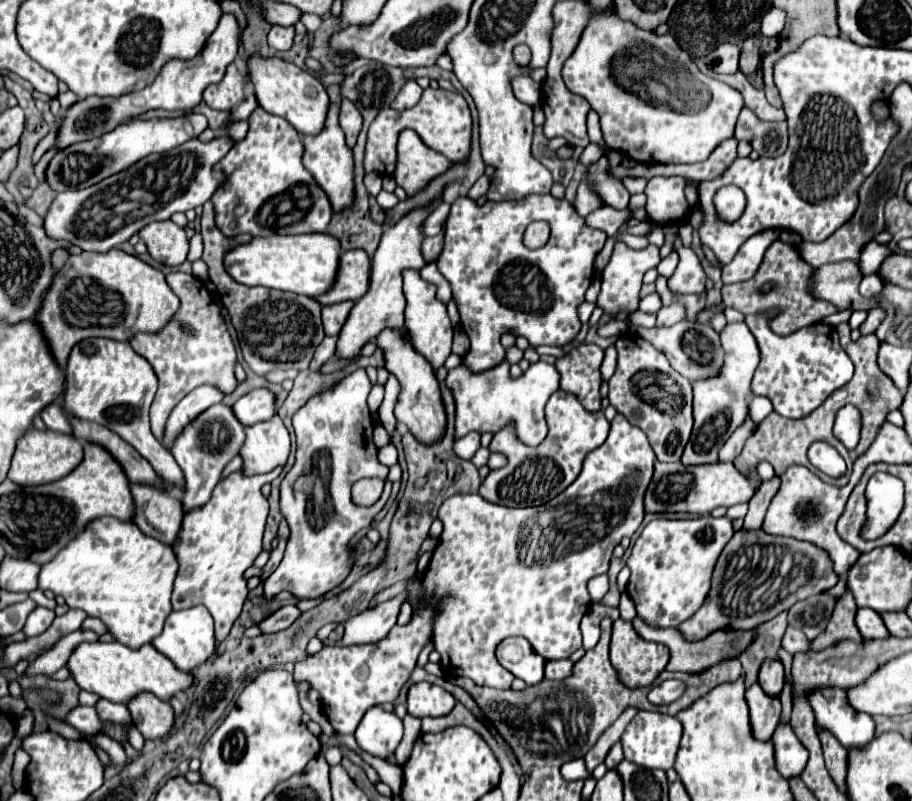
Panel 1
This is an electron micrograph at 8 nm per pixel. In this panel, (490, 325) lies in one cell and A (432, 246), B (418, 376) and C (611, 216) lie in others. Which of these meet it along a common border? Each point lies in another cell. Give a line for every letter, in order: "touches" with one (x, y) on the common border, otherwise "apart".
A: touches (441, 248)
B: apart
C: touches (594, 228)

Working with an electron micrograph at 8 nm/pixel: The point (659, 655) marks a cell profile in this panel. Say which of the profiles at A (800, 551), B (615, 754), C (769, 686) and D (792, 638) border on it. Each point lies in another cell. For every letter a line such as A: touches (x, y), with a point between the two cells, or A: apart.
A: touches (635, 630)
B: apart
C: apart
D: apart

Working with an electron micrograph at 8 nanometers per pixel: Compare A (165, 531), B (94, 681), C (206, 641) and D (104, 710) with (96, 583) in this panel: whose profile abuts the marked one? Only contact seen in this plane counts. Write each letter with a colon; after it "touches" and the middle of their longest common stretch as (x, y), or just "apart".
A: touches (150, 535)
B: touches (130, 647)
C: touches (162, 627)
D: apart

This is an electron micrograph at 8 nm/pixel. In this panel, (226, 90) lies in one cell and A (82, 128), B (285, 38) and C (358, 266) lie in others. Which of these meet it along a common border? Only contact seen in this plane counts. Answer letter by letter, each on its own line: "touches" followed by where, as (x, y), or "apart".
A: touches (215, 82)
B: apart
C: apart

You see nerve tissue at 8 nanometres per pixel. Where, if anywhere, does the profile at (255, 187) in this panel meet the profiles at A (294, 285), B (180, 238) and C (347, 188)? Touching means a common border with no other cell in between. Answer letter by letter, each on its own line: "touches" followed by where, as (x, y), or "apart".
A: touches (289, 234)
B: apart
C: touches (313, 176)

